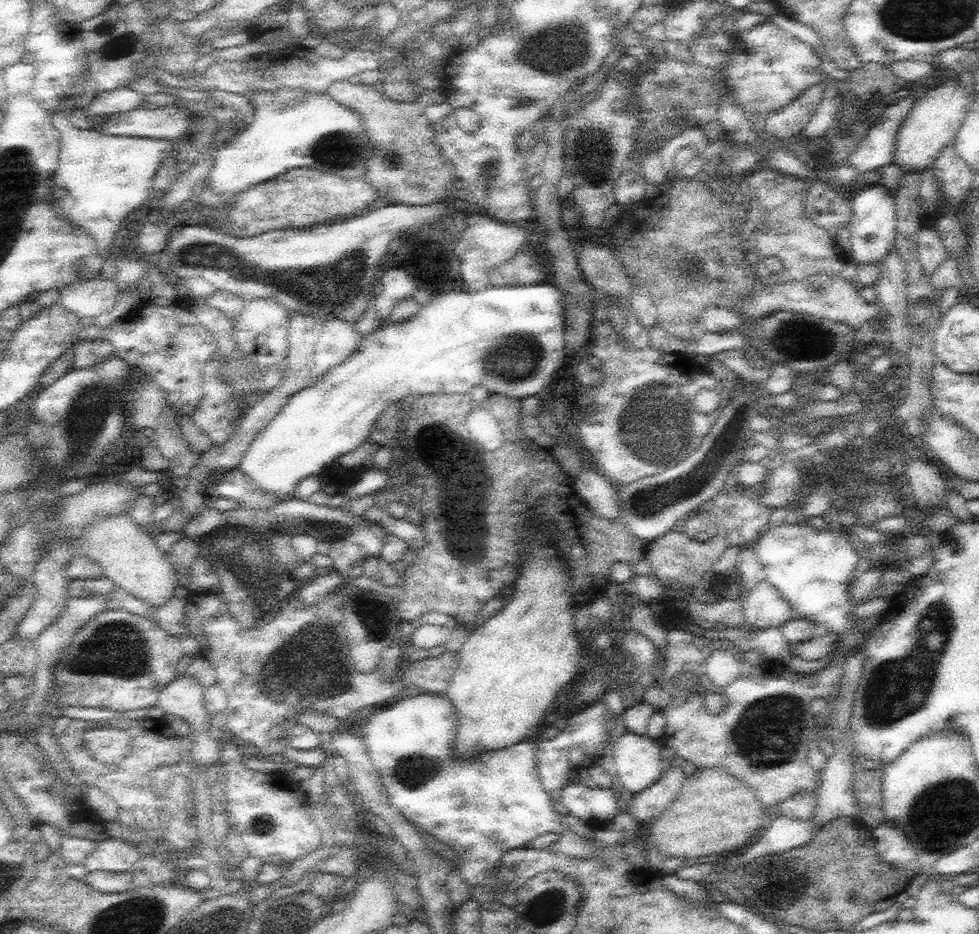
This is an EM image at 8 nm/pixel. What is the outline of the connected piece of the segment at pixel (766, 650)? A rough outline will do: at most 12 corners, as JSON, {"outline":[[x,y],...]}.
{"outline":[[781,627],[746,632],[712,628],[709,641],[732,640],[744,653],[754,650],[762,661],[786,663],[796,656]]}

